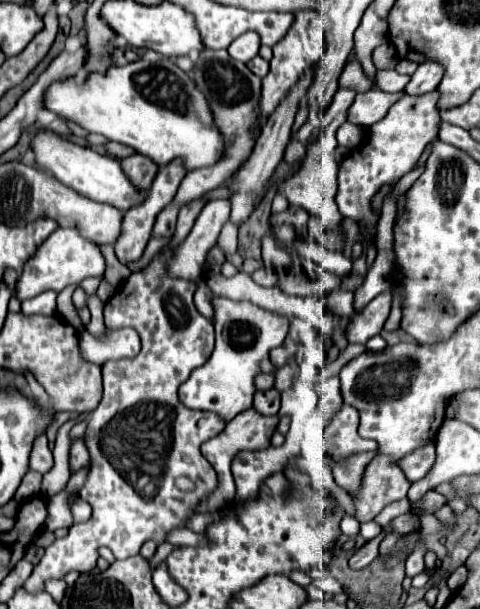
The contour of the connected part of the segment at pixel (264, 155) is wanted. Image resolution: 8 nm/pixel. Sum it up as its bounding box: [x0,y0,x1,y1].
[230,68,316,224]

